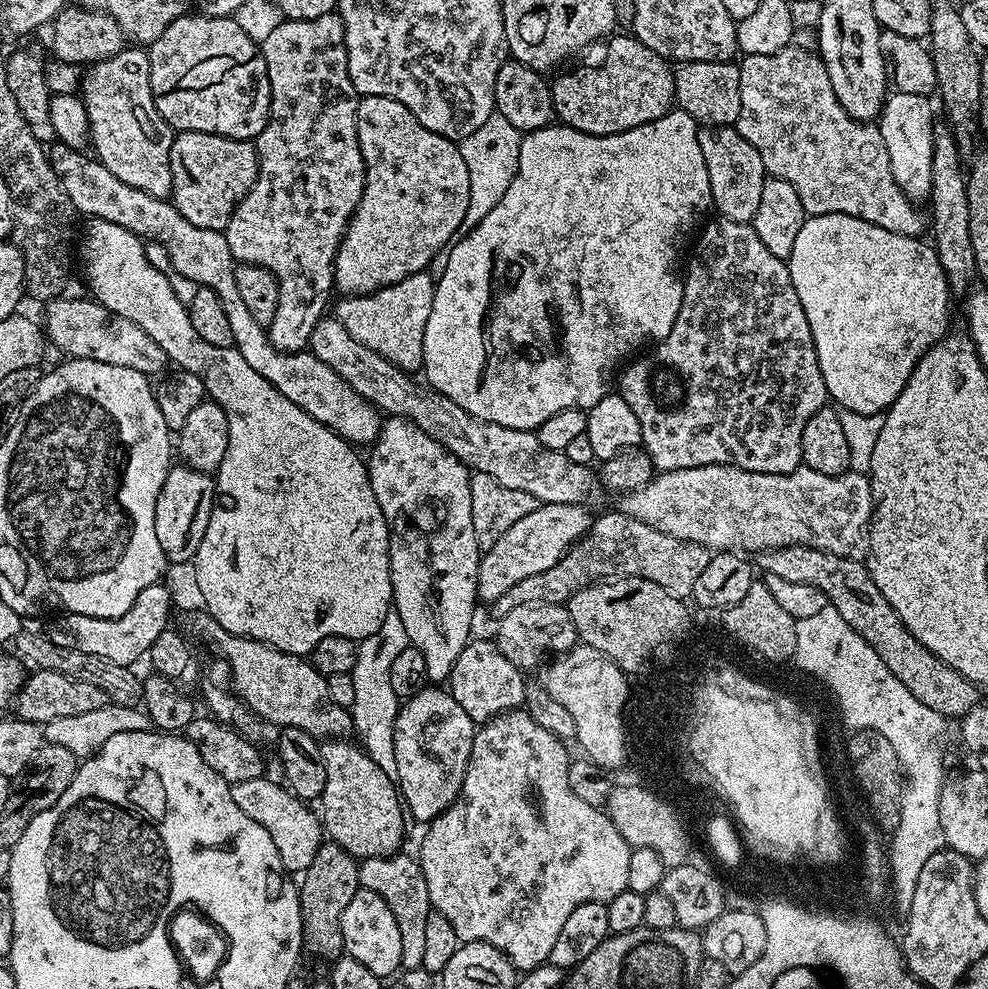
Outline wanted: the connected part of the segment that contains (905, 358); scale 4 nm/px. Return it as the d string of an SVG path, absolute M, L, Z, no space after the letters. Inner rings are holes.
M822 214L808 216L802 230L798 230L798 239L794 241L794 250L790 250L787 266L790 270L790 282L794 282L794 290L798 290L798 302L802 302L802 310L806 310L806 322L810 322L810 334L814 334L814 350L818 354L818 366L822 370L822 382L826 382L829 397L841 409L857 411L858 414L878 415L885 413L888 407L902 394L914 366L926 354L930 346L934 346L943 336L949 335L948 328L948 296L950 289L948 279L938 262L938 254L927 239L906 234L894 234L882 230L882 226L874 226L862 218L854 218L850 214Z

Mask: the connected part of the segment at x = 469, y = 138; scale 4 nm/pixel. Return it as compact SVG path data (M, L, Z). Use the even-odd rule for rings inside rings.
M497 111L486 118L486 122L482 122L482 126L474 130L474 134L466 134L466 138L459 141L462 162L466 162L466 171L470 174L470 206L466 206L465 229L476 228L478 222L482 222L482 218L486 218L486 214L490 214L490 210L494 210L494 206L502 202L502 194L510 190L510 182L514 182L514 174L518 174L518 154L523 141L524 136L518 126L514 126L507 118L502 118L502 114Z

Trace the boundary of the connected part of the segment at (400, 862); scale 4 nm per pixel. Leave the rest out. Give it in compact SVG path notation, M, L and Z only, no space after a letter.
M415 855L375 856L359 861L358 878L361 888L374 890L386 906L390 906L394 919L398 921L398 930L402 933L401 969L419 968L425 953L424 935L426 934L426 918L434 911L430 902L430 890L426 890L426 874L422 874L422 866Z

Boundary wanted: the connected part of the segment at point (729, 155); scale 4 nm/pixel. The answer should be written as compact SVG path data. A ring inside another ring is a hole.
M735 126L701 127L698 146L702 149L702 159L706 161L706 174L710 174L712 208L720 211L717 213L725 220L751 224L762 203L762 186L766 179L758 150L738 134Z

